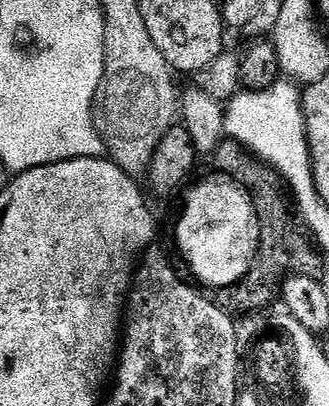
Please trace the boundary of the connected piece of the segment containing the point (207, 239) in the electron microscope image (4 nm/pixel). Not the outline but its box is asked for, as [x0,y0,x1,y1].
[177,173,263,287]

